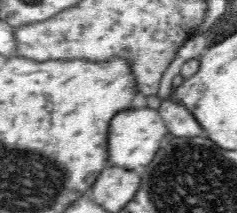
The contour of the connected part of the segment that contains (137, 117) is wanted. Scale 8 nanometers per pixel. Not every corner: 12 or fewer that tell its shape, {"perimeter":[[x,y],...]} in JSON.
{"perimeter":[[156,109],[113,117],[111,165],[151,163],[168,129]]}

